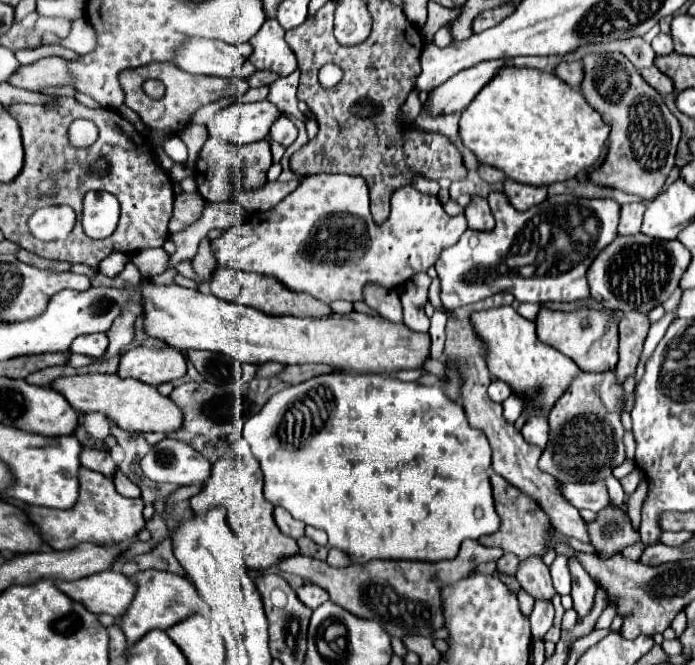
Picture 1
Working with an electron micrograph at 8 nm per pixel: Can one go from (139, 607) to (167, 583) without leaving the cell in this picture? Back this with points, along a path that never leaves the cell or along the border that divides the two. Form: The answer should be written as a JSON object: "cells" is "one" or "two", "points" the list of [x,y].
{"cells":"one","points":[[144,596],[167,581]]}

